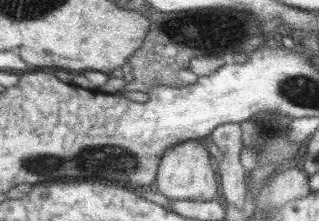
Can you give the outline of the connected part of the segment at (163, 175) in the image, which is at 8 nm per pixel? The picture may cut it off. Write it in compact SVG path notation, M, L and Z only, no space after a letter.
M187 140L167 148L167 151L162 155L154 188L174 200L212 200L218 194L216 171L216 162L205 142Z

